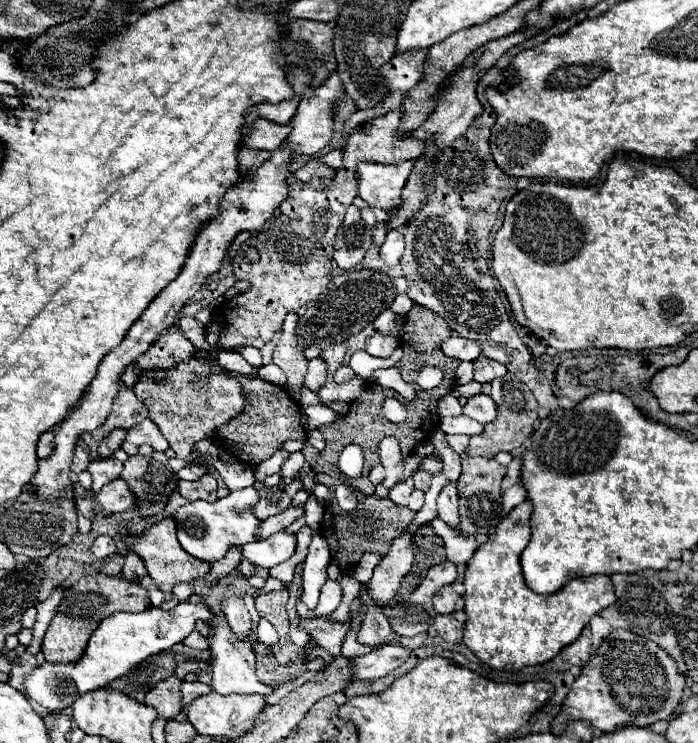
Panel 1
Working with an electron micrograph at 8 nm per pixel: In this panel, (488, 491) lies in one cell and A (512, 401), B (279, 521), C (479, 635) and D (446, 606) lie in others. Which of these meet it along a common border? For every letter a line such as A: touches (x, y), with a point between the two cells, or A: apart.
A: touches (476, 455)
B: apart
C: touches (497, 525)
D: apart

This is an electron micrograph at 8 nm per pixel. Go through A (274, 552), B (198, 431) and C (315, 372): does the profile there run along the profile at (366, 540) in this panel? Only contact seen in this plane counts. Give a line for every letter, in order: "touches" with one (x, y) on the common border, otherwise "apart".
A: apart
B: apart
C: apart

